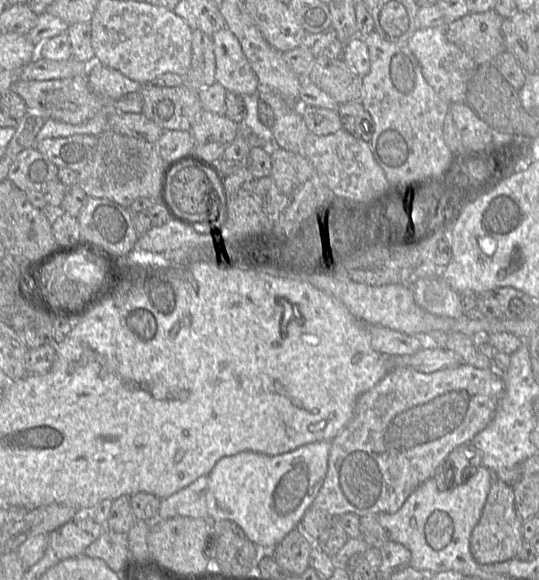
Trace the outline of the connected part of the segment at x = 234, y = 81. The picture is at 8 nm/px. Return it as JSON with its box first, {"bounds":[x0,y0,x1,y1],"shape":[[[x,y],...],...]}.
{"bounds":[214,28,258,95],"shape":[[[227,28],[214,34],[216,82],[238,95],[258,93],[258,78],[236,36]]]}

